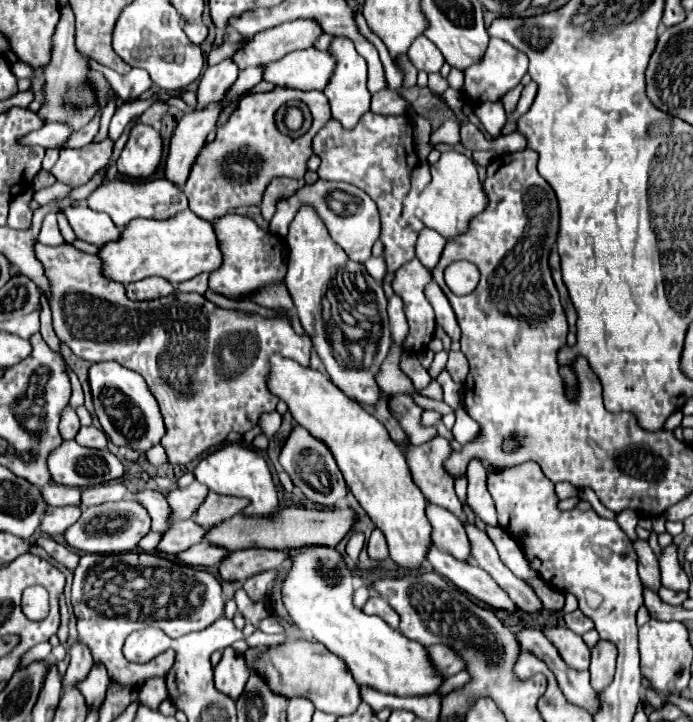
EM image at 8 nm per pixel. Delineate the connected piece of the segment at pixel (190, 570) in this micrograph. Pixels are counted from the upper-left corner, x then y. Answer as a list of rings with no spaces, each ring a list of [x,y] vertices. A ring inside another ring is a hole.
[[[132,551],[108,555],[86,553],[74,569],[72,607],[78,621],[78,639],[90,649],[94,663],[104,665],[112,681],[138,689],[152,677],[166,677],[175,654],[168,649],[146,665],[130,663],[122,655],[124,639],[132,631],[142,629],[142,625],[160,627],[168,637],[202,631],[224,613],[224,599],[216,575],[174,559]]]

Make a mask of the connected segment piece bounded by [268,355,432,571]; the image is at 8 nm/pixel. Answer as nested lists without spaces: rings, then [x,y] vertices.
[[[280,355],[272,357],[268,389],[288,403],[298,425],[328,445],[348,489],[370,515],[374,525],[386,535],[390,557],[396,565],[408,571],[420,569],[432,543],[432,527],[424,515],[426,499],[412,481],[408,463],[400,447],[390,439],[386,427],[360,403],[348,399],[326,375],[310,367],[296,365],[292,359],[282,359]]]

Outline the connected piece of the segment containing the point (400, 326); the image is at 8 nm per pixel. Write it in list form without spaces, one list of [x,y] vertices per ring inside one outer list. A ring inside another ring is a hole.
[[[398,295],[388,299],[388,315],[390,315],[392,337],[398,345],[402,345],[404,335],[408,335],[408,323],[406,323],[406,315],[404,315],[404,309],[402,309],[402,299]]]

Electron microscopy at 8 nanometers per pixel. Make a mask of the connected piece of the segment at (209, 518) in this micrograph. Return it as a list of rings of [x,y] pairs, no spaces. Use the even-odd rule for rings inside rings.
[[[210,493],[206,501],[200,505],[200,511],[196,513],[194,521],[202,527],[216,527],[218,523],[242,513],[244,507],[248,507],[248,499]]]

